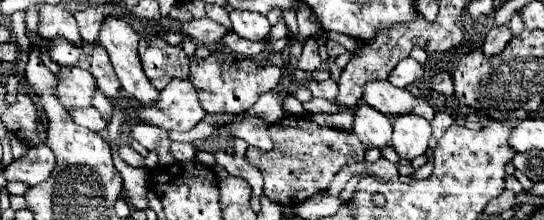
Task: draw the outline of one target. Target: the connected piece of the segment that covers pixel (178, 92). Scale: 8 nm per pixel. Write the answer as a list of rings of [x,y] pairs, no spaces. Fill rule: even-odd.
[[[171,80],[155,104],[135,104],[137,122],[159,126],[163,130],[187,132],[205,116],[197,100],[197,90],[191,80]]]

